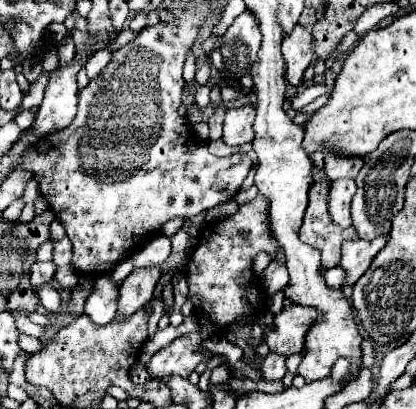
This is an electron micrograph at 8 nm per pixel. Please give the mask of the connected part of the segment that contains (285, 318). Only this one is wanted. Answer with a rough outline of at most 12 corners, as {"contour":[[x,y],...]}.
{"contour":[[301,304],[275,314],[265,330],[271,352],[301,352],[305,336],[321,318]]}

